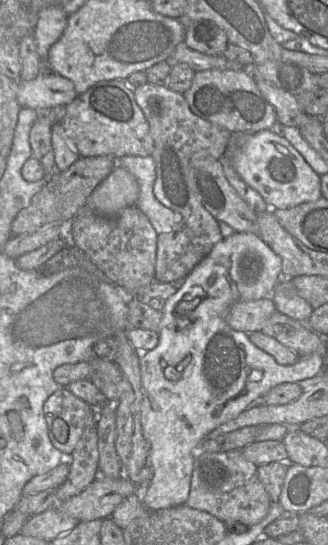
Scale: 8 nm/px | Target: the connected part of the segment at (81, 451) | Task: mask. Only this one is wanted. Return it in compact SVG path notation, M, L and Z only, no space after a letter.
M97 422L88 424L71 456L66 480L56 489L57 504L78 495L99 476Z

